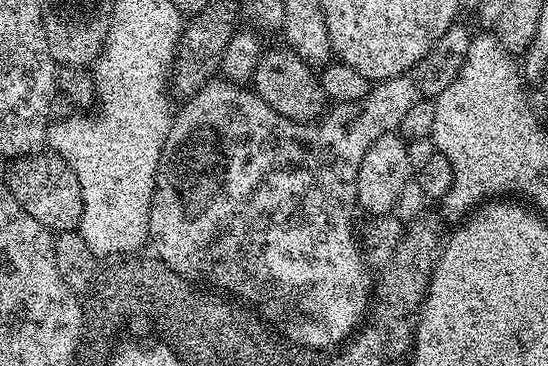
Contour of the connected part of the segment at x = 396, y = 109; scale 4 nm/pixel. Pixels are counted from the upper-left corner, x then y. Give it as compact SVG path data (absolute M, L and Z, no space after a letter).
M454 23L450 27L446 27L446 31L442 35L442 39L438 39L438 43L434 43L434 47L430 51L426 51L426 55L422 55L422 59L418 59L418 63L414 63L414 67L410 67L406 71L402 71L402 75L394 75L385 81L375 82L369 88L366 95L362 95L362 99L354 99L353 101L338 101L335 102L327 111L320 114L319 118L315 121L295 121L286 115L278 115L278 111L274 111L274 107L266 104L261 97L258 96L251 88L236 85L232 81L223 79L213 79L207 83L194 94L193 97L187 98L183 102L184 105L175 110L172 126L170 127L170 135L166 139L166 143L162 147L162 155L158 163L158 171L156 172L156 190L152 193L152 206L150 207L150 223L148 224L148 236L150 238L150 245L153 249L155 256L164 260L167 267L173 268L174 271L180 273L186 279L203 283L205 286L211 287L213 290L223 291L225 294L239 299L247 303L258 313L264 321L268 323L281 337L293 346L301 345L304 349L332 349L343 346L357 332L360 320L364 317L364 312L368 309L368 297L370 301L370 285L368 289L368 276L369 270L366 268L366 262L362 256L361 246L352 238L352 216L358 213L358 206L356 204L356 196L358 195L358 167L362 167L362 158L366 155L366 151L370 151L370 143L374 143L374 139L382 139L382 135L387 133L395 133L400 128L402 119L406 115L406 111L410 111L410 107L414 107L414 103L422 103L423 101L435 101L438 95L442 95L442 91L446 91L446 87L450 87L450 83L454 83L454 79L458 75L458 71L462 71L462 63L466 63L466 51L470 51L470 43L474 36L473 30L468 30L466 26L460 25L461 23Z

